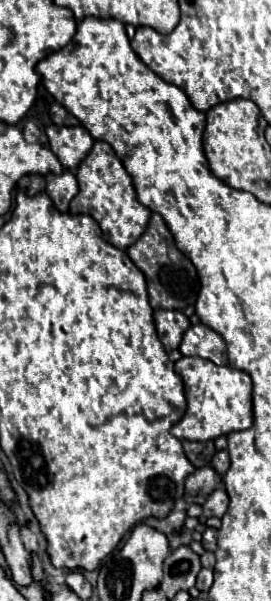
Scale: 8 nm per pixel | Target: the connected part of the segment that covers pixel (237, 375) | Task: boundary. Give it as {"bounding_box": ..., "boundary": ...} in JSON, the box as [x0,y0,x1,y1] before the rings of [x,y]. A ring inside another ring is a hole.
{"bounding_box":[171,357,253,441],"boundary":[[[181,357],[175,363],[175,371],[185,383],[187,411],[171,427],[171,433],[177,439],[187,441],[209,441],[231,431],[243,431],[253,425],[253,383],[251,377],[239,369],[217,367],[211,361],[201,357]]]}

